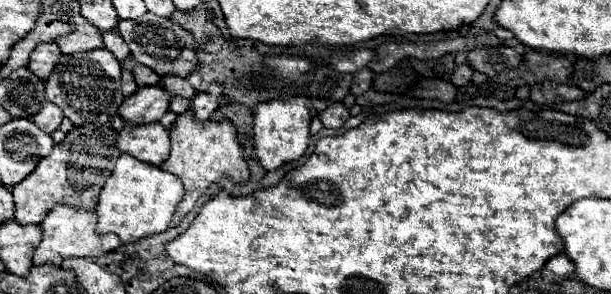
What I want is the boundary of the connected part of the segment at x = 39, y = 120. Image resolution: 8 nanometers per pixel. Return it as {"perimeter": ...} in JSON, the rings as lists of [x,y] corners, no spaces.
{"perimeter":[[[43,102],[41,110],[33,116],[33,122],[41,130],[45,130],[47,134],[51,134],[53,130],[57,130],[59,124],[61,124],[61,120],[63,120],[63,112],[55,104],[51,104],[51,102]]]}

